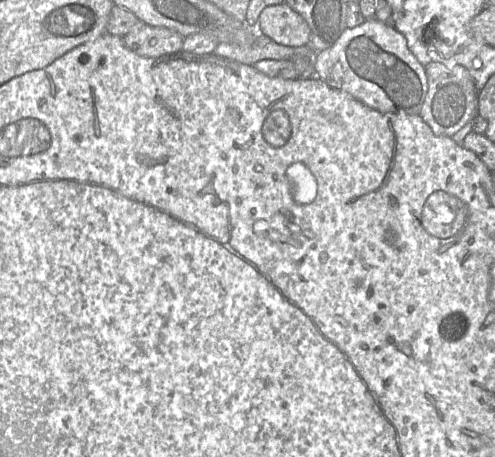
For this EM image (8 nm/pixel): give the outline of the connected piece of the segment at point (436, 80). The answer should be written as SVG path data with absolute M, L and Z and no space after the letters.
M431 62L425 66L428 90L419 116L437 135L452 137L476 116L478 91L469 71L463 66L447 68L441 63Z

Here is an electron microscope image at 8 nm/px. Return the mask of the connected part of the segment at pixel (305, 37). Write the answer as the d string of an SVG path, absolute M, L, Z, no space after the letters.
M286 2L265 7L260 13L256 31L290 47L306 45L311 35L304 18Z

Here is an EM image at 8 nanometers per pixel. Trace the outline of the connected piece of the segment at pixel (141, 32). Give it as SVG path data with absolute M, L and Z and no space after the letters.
M138 21L123 36L123 42L128 49L140 56L161 57L181 51L184 38L171 29Z

